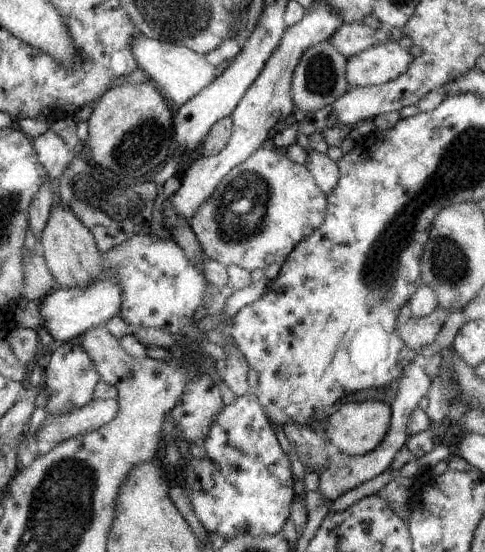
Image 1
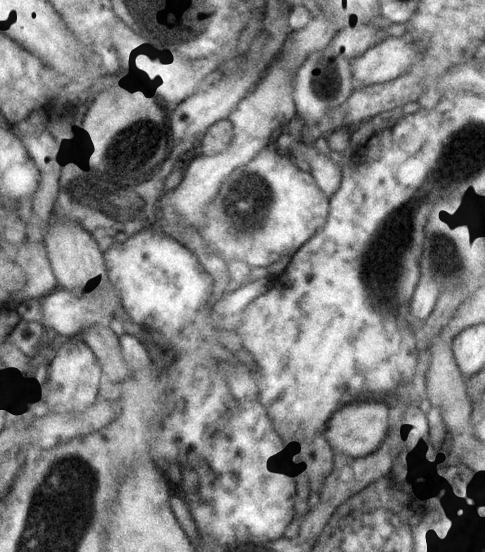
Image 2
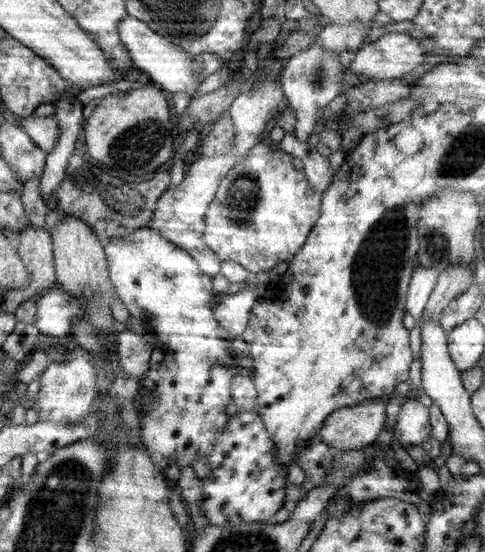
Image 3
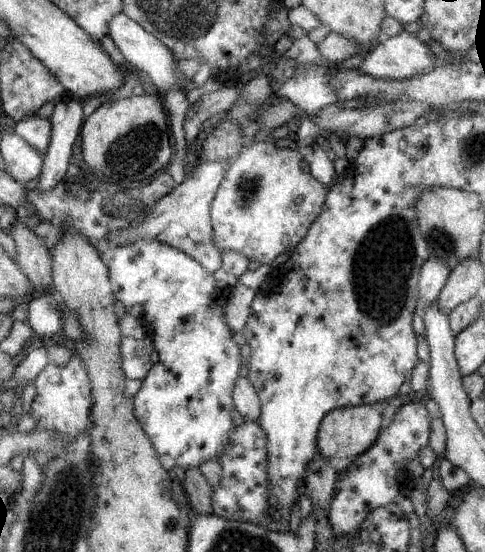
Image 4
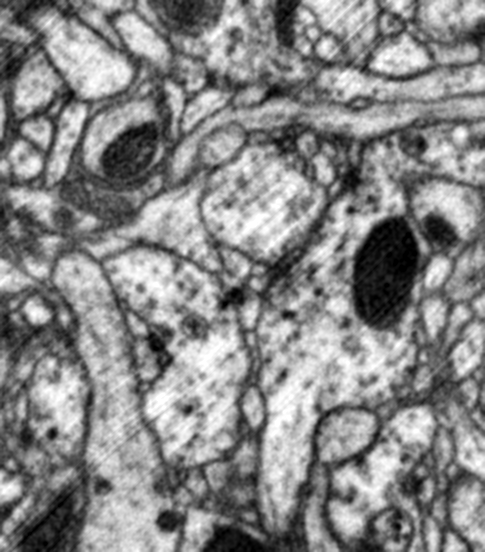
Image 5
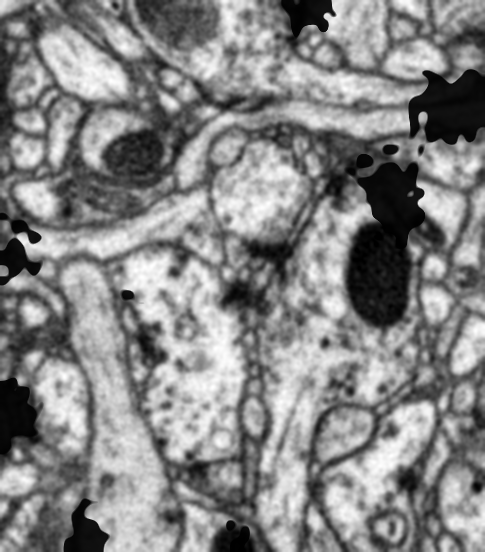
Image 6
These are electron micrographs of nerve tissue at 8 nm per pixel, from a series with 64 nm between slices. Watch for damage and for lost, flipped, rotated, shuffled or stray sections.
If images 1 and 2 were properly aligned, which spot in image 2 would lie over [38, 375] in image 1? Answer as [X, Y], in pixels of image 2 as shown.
[44, 368]

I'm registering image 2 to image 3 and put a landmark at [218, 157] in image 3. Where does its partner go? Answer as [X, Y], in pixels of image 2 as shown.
[219, 157]

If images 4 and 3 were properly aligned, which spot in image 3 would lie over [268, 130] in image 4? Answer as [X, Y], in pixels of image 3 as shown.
[266, 129]

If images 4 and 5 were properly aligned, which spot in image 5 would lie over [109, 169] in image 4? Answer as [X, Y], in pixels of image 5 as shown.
[105, 170]

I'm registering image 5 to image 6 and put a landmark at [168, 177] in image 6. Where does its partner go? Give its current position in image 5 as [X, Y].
[154, 179]

